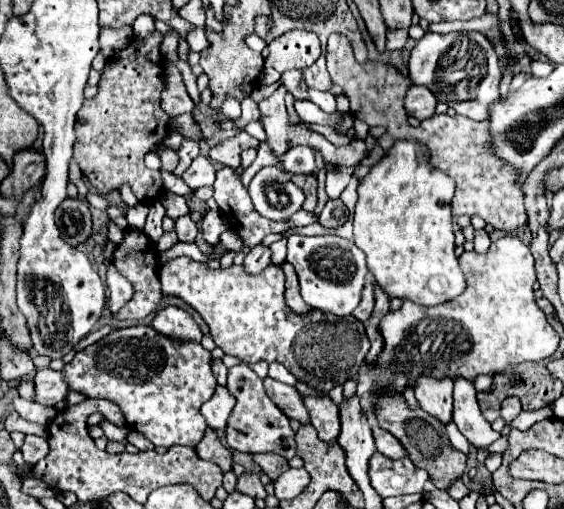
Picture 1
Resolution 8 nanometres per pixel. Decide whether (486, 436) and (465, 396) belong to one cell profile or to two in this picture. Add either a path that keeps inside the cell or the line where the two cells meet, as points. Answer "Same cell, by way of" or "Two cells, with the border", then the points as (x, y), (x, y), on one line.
Same cell, by way of (470, 415)

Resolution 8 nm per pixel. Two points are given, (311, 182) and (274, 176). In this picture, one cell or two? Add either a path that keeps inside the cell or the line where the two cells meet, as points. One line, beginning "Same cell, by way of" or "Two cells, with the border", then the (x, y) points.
Two cells, with the border (292, 174), (291, 181), (293, 181), (293, 183), (296, 186), (299, 186), (303, 190), (303, 193), (305, 194), (305, 202), (303, 203), (302, 208)

